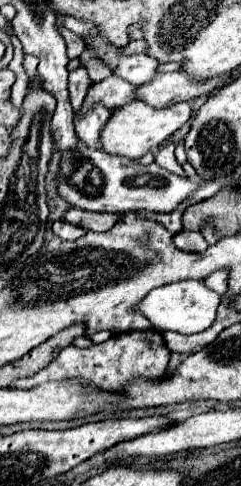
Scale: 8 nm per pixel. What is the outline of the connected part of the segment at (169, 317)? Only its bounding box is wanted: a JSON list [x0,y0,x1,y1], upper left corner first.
[139,280,221,334]

